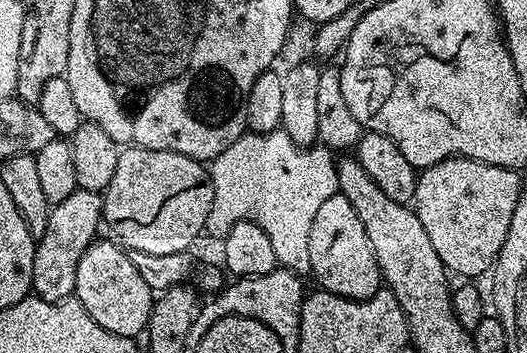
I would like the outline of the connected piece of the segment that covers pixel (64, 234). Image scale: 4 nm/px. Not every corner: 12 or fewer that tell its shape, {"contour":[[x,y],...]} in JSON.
{"contour":[[103,193],[51,206],[33,255],[34,296],[65,301],[96,240]]}

